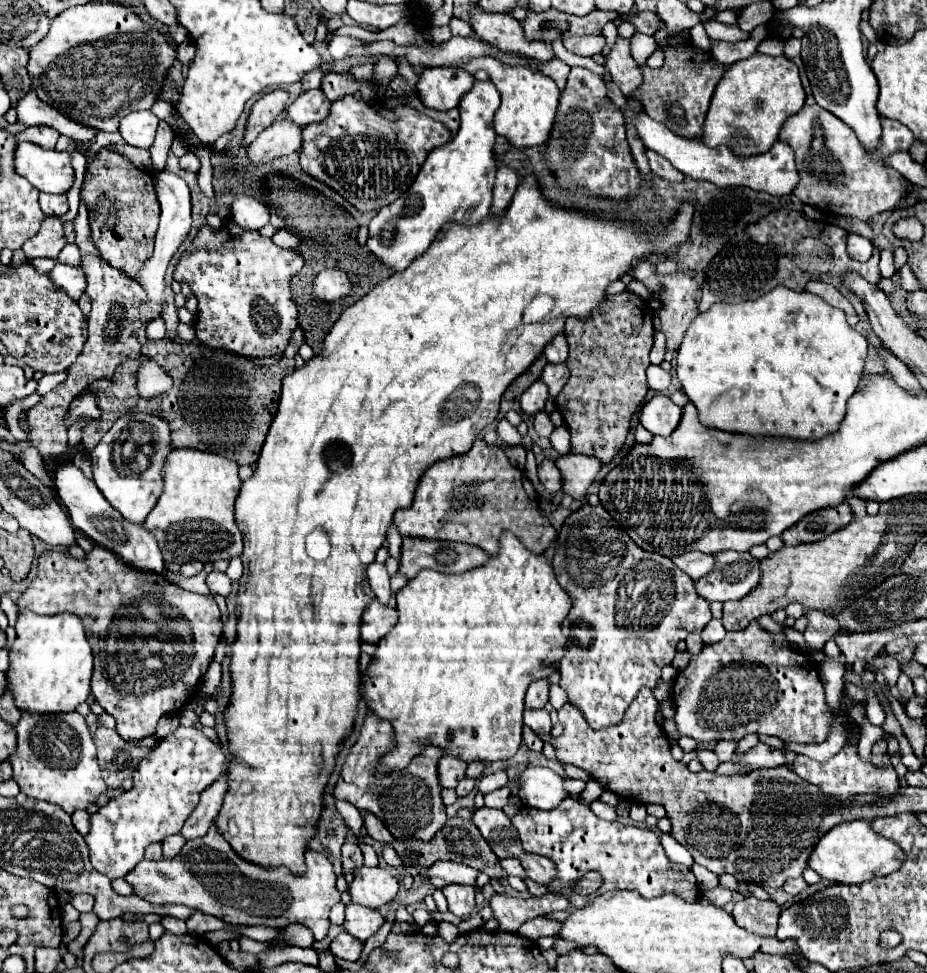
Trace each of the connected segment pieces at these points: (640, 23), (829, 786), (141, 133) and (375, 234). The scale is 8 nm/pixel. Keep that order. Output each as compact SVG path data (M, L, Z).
M640 12L640 14L634 14L634 16L622 16L622 20L630 20L636 24L636 30L638 32L644 32L644 34L654 34L658 28L660 28L660 18L656 12Z
M844 744L844 748L836 756L832 756L828 762L816 762L816 760L810 760L808 756L796 756L790 768L802 780L806 780L814 786L820 786L822 792L826 792L828 796L832 796L840 802L848 802L856 794L874 794L874 792L886 790L886 788L890 788L890 796L894 796L900 790L900 780L894 772L892 764L890 764L890 768L886 768L886 766L874 766L870 760L862 760L856 744Z
M150 110L130 112L120 120L120 134L122 138L136 148L150 148L156 136L158 118Z
M490 80L476 82L458 106L462 122L454 140L434 148L408 192L392 204L384 206L372 218L366 246L392 270L404 270L412 260L416 260L416 256L424 254L436 238L438 230L448 220L456 220L460 224L478 224L490 214L492 190L498 170L494 158L496 132L492 122L498 106L500 94L496 86Z

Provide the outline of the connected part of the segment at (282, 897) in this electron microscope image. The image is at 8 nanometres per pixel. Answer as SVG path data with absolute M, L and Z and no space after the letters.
M216 824L210 826L206 836L188 840L174 858L140 860L124 880L150 904L184 904L238 926L262 924L280 928L290 922L302 922L314 932L316 940L328 934L328 912L340 902L334 868L322 852L306 850L304 874L292 874L286 866L264 868L240 858L222 838Z

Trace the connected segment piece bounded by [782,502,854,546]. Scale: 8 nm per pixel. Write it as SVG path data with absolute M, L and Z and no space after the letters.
M848 502L834 508L822 508L804 516L792 528L782 532L782 540L786 546L796 546L802 542L818 542L830 536L832 532L844 528L852 520L854 520L854 512Z

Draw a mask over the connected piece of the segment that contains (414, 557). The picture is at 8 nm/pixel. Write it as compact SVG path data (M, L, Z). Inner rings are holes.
M404 536L398 572L406 580L412 580L422 568L438 570L444 574L458 574L484 564L484 560L488 560L488 554L472 544Z

